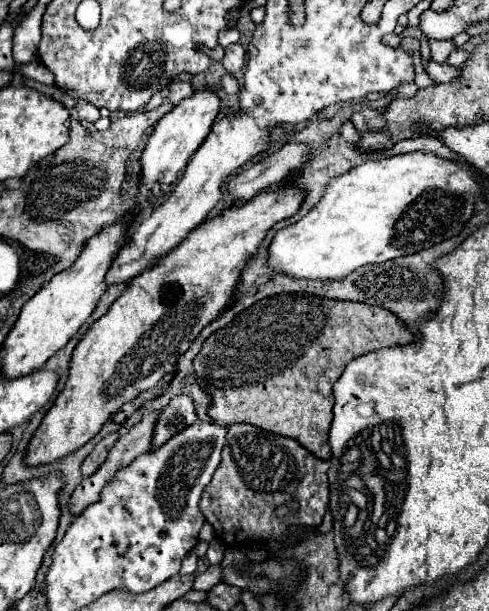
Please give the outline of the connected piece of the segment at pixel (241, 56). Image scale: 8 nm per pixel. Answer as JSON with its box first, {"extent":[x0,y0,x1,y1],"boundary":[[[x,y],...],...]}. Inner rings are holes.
{"extent":[221,43,245,73],"boundary":[[[239,43],[227,45],[221,63],[223,63],[223,67],[225,67],[229,73],[241,71],[241,67],[243,67],[243,63],[245,63],[245,51],[243,51],[243,47],[241,47]]]}

